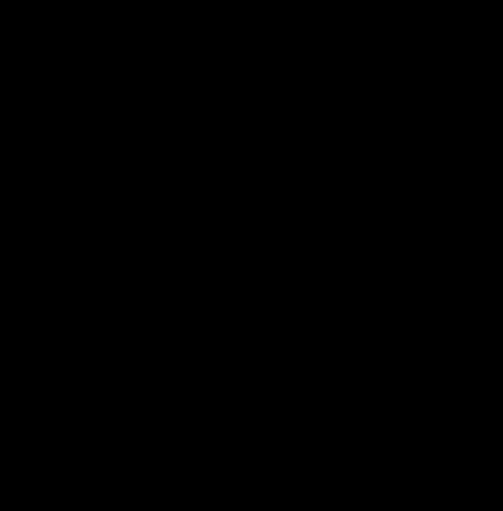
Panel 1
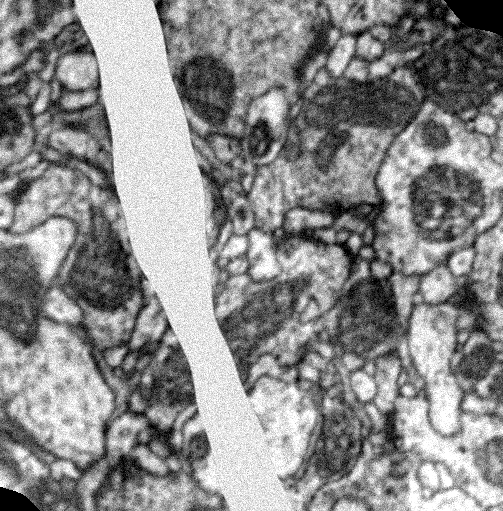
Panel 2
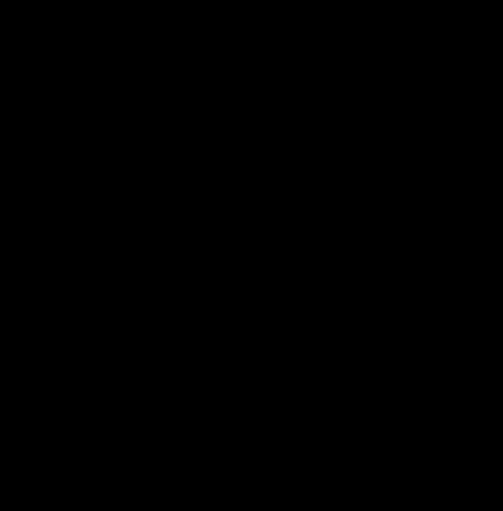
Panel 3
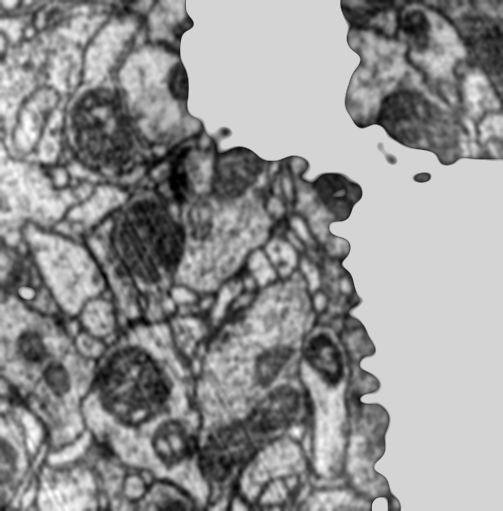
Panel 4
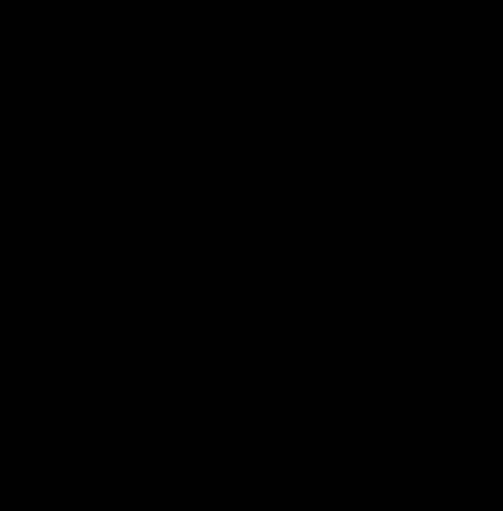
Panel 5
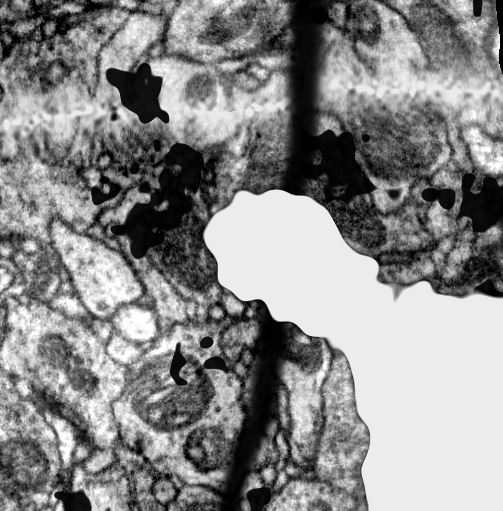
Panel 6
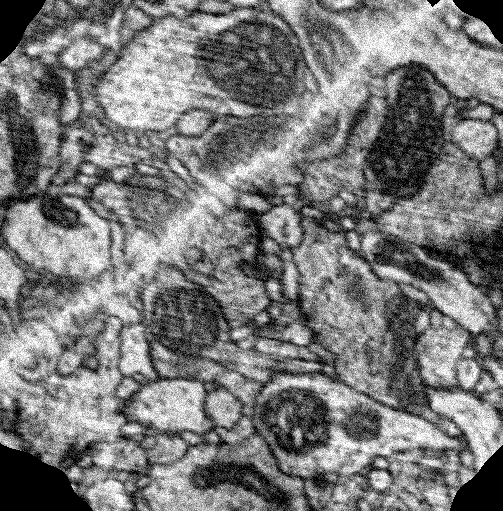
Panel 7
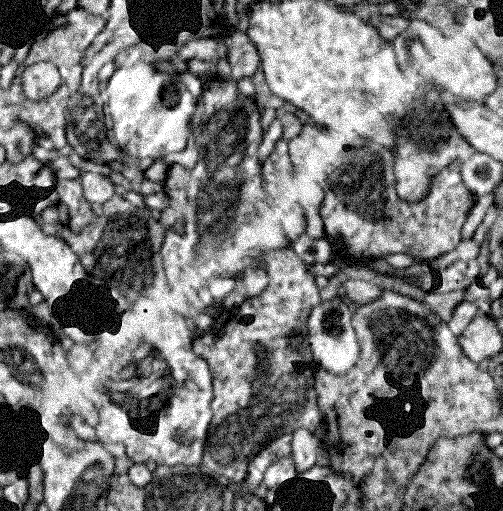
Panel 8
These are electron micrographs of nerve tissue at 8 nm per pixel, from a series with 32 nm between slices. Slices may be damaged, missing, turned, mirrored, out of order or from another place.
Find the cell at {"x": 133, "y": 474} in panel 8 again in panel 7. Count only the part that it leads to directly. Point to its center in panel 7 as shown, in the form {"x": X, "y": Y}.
{"x": 381, "y": 480}

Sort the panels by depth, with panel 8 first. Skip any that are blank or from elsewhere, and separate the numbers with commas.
8, 2, 6, 4, 7

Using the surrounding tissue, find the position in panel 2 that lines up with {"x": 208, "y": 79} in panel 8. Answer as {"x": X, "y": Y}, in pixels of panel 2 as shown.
{"x": 162, "y": 437}

